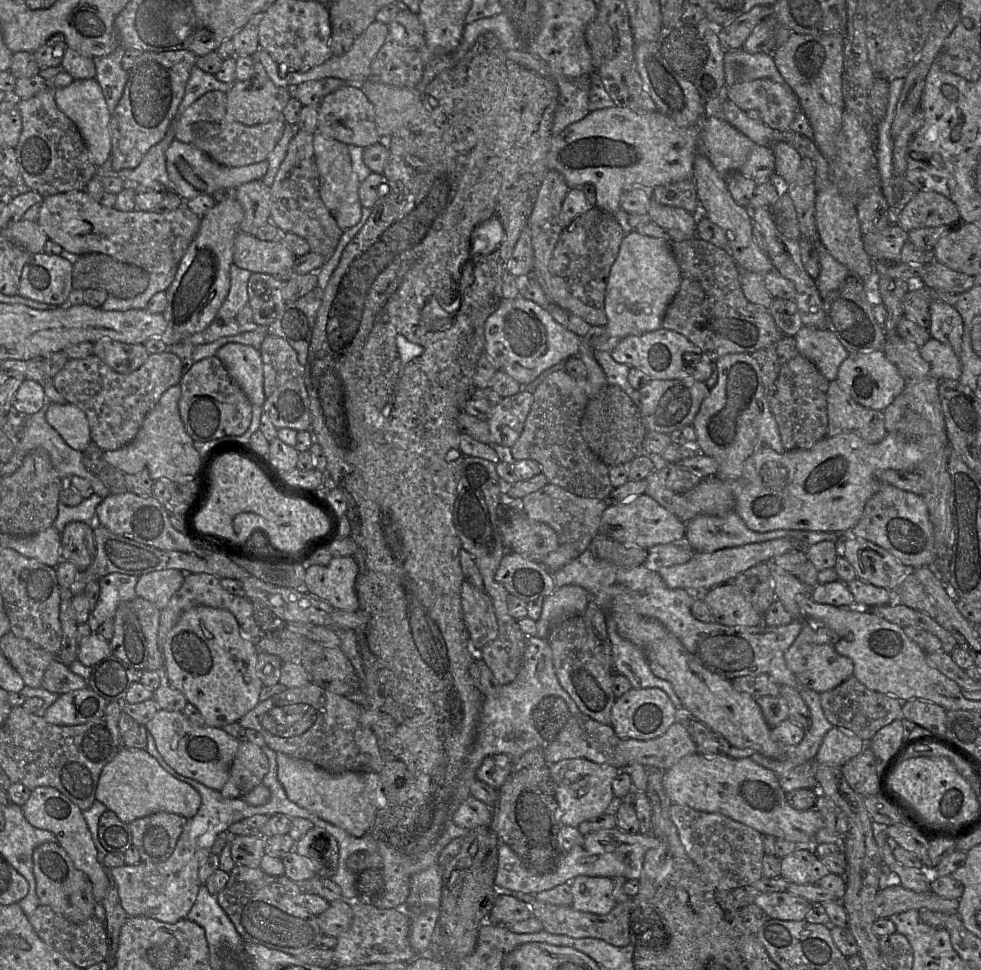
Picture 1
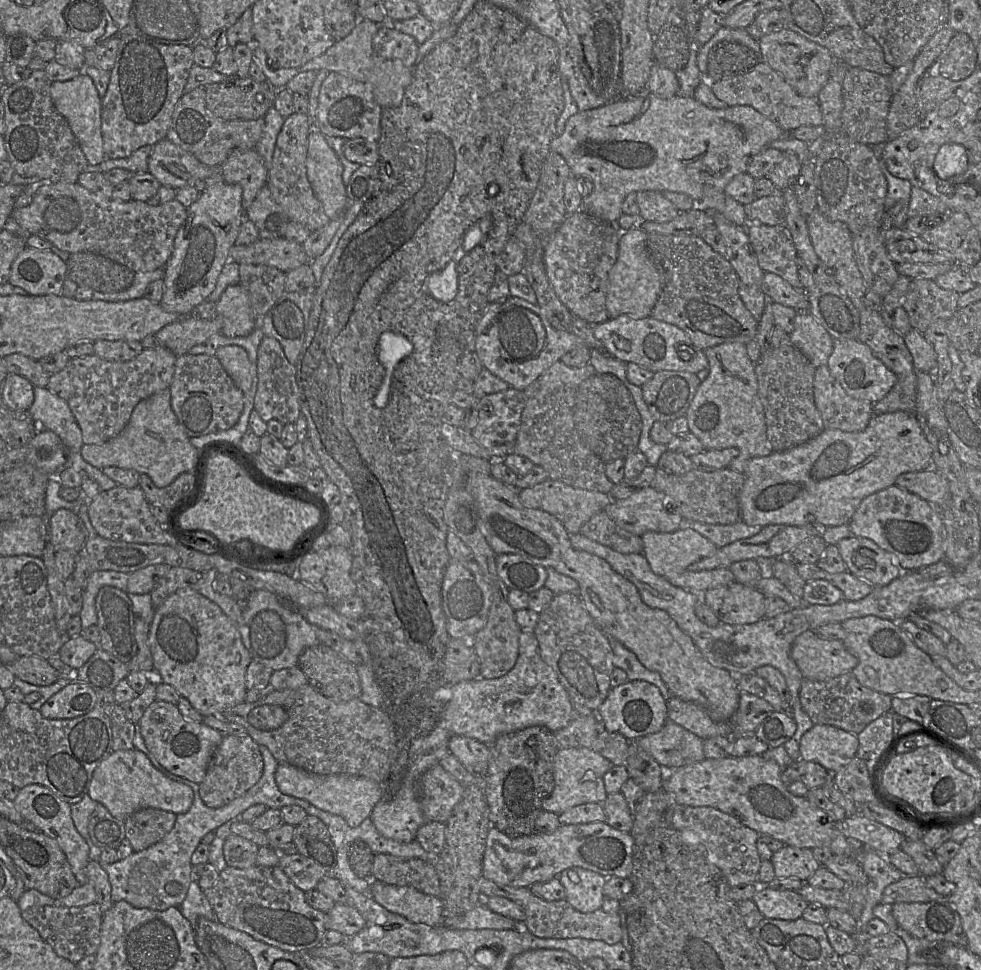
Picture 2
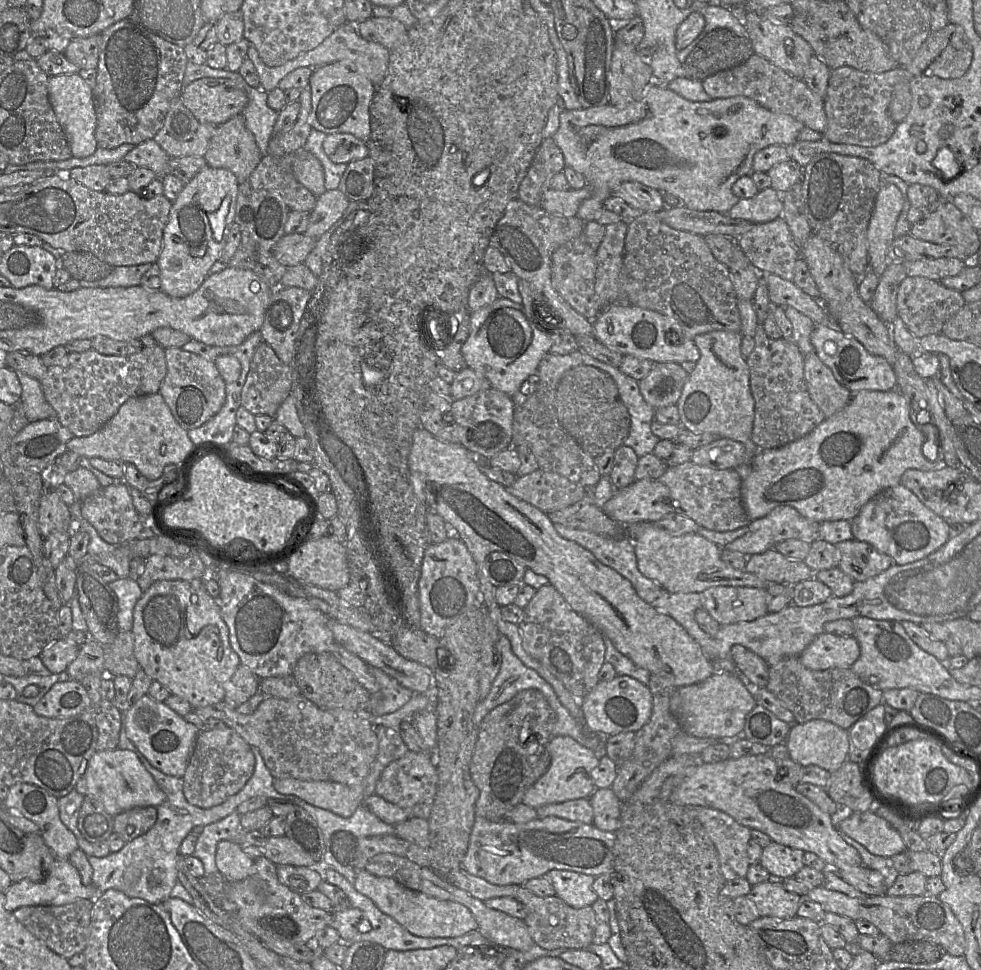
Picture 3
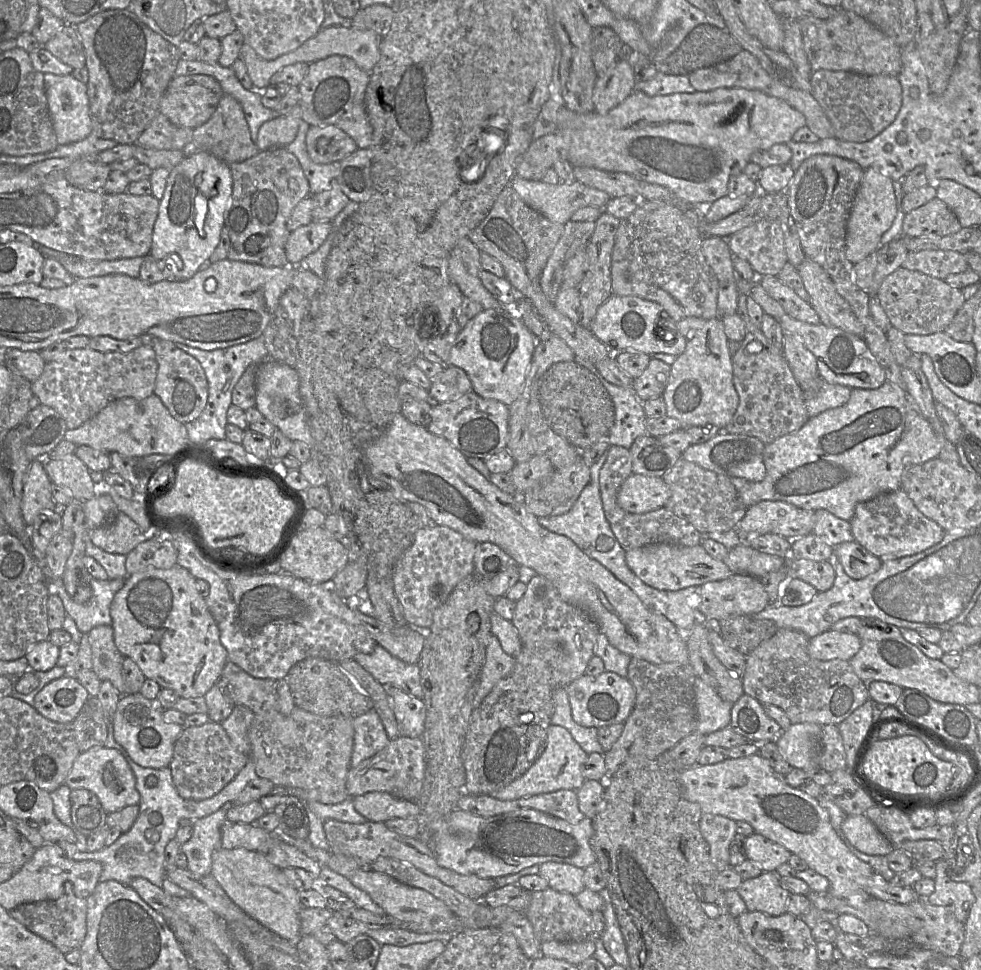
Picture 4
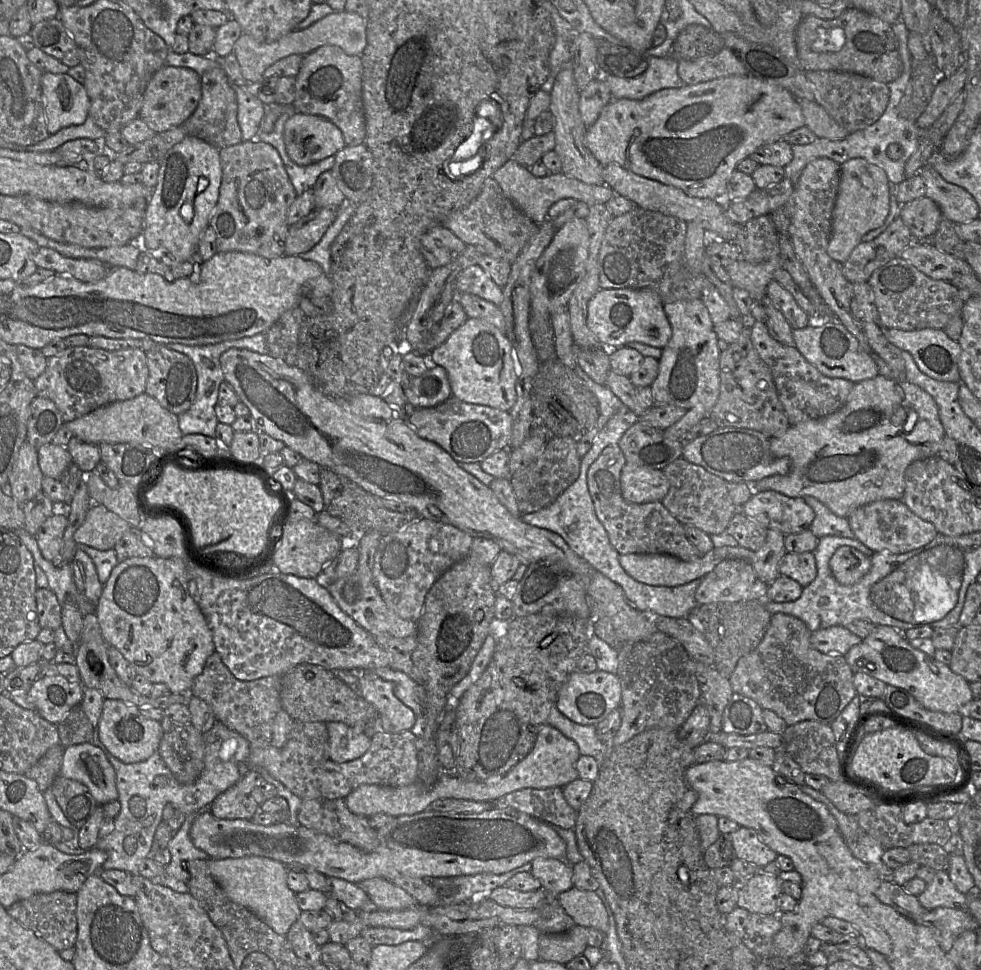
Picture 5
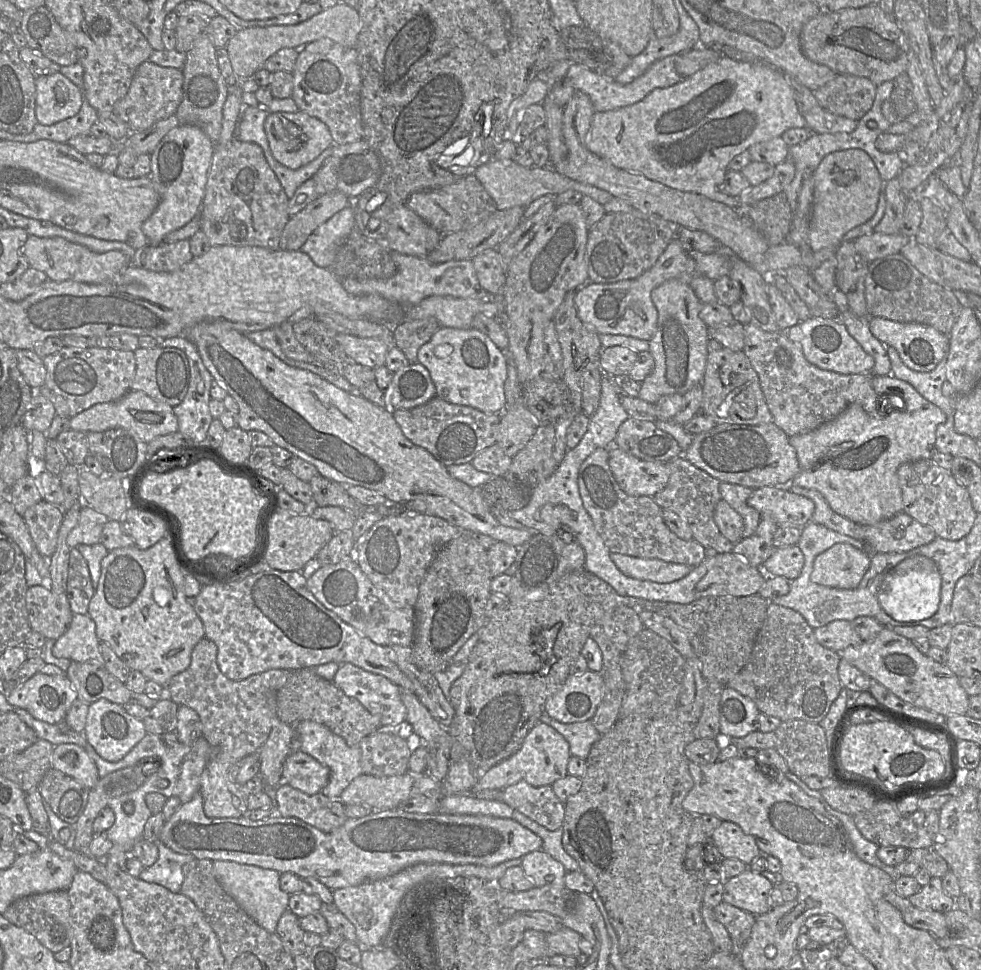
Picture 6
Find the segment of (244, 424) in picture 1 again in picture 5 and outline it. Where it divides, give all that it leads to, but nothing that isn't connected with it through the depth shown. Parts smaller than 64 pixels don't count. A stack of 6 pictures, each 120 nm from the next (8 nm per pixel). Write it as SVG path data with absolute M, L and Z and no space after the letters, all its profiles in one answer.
M158 344L146 352L149 376L145 393L155 398L164 408L175 415L186 412L193 404L197 390L197 372L193 361L185 354Z

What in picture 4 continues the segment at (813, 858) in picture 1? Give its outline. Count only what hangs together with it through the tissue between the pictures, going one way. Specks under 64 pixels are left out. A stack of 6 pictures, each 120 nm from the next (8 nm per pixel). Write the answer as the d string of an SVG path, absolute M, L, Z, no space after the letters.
M754 832L744 839L746 858L765 872L775 872L778 866L788 863L792 855L785 847Z

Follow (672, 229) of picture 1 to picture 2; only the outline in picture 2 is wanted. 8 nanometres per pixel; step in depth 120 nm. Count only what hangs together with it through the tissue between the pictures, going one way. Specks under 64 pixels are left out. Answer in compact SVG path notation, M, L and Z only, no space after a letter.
M639 191L636 201L640 210L640 218L651 222L669 222L677 217L680 210L661 192Z

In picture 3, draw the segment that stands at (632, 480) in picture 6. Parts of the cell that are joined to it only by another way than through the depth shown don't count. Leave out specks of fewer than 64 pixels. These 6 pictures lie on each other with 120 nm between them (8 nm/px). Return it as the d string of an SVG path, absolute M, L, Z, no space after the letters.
M657 479L635 480L615 492L602 507L620 524L655 522L674 512L669 488Z

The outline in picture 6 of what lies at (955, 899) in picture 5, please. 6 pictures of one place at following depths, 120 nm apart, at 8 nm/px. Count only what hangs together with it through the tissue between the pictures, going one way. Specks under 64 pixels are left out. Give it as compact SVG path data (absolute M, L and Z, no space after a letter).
M932 877L926 885L908 899L915 907L922 910L946 914L956 908L955 899L944 892L942 878L939 877Z

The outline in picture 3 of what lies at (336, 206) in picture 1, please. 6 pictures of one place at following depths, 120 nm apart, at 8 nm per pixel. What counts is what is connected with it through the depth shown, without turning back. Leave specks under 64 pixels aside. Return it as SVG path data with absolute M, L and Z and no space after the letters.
M302 148L295 153L293 174L316 197L320 196L326 191L321 162L312 153Z

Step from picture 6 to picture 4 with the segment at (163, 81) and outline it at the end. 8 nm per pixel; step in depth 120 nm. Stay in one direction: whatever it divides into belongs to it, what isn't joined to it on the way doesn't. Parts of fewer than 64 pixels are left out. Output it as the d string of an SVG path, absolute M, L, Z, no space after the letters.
M175 75L159 111L173 124L194 129L211 118L224 94L221 84L209 75Z

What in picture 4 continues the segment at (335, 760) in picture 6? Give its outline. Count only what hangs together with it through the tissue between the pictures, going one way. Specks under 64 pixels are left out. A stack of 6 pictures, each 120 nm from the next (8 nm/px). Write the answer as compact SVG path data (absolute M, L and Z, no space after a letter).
M373 709L365 714L352 718L354 744L351 766L372 757L390 741L378 713Z

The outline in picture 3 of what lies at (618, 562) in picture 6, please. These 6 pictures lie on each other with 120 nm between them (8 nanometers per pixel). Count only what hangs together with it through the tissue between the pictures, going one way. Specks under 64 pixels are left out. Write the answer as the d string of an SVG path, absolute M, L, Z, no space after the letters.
M648 527L633 544L639 571L671 593L700 593L715 586L745 586L766 589L768 584L774 583L765 582L752 573L740 571L726 564L720 557L721 548L699 534L688 533L675 536L664 529Z

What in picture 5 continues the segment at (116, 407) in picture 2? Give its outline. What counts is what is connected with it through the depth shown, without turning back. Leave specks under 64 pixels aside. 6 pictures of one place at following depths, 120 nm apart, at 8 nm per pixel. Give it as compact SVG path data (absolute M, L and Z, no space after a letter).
M90 346L67 347L46 362L46 370L34 381L36 395L54 402L65 423L101 406L145 393L149 376L146 352L137 348L109 351Z

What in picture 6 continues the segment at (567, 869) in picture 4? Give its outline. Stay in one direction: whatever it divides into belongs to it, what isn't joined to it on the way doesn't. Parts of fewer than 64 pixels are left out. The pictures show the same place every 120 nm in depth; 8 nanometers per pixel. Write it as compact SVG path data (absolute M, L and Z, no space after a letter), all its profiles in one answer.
M542 849L524 855L520 866L537 887L544 885L565 887L567 871L564 865Z

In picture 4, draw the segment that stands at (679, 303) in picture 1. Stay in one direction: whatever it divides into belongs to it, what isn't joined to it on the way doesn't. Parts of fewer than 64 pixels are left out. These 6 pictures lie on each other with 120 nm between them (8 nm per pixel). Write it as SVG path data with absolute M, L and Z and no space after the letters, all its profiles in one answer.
M639 200L635 211L621 223L615 235L611 255L612 293L619 296L636 296L658 303L674 322L686 317L714 319L720 317L717 310L719 280L707 264L702 252L703 238L691 216L698 214L697 208L683 212L665 202Z

